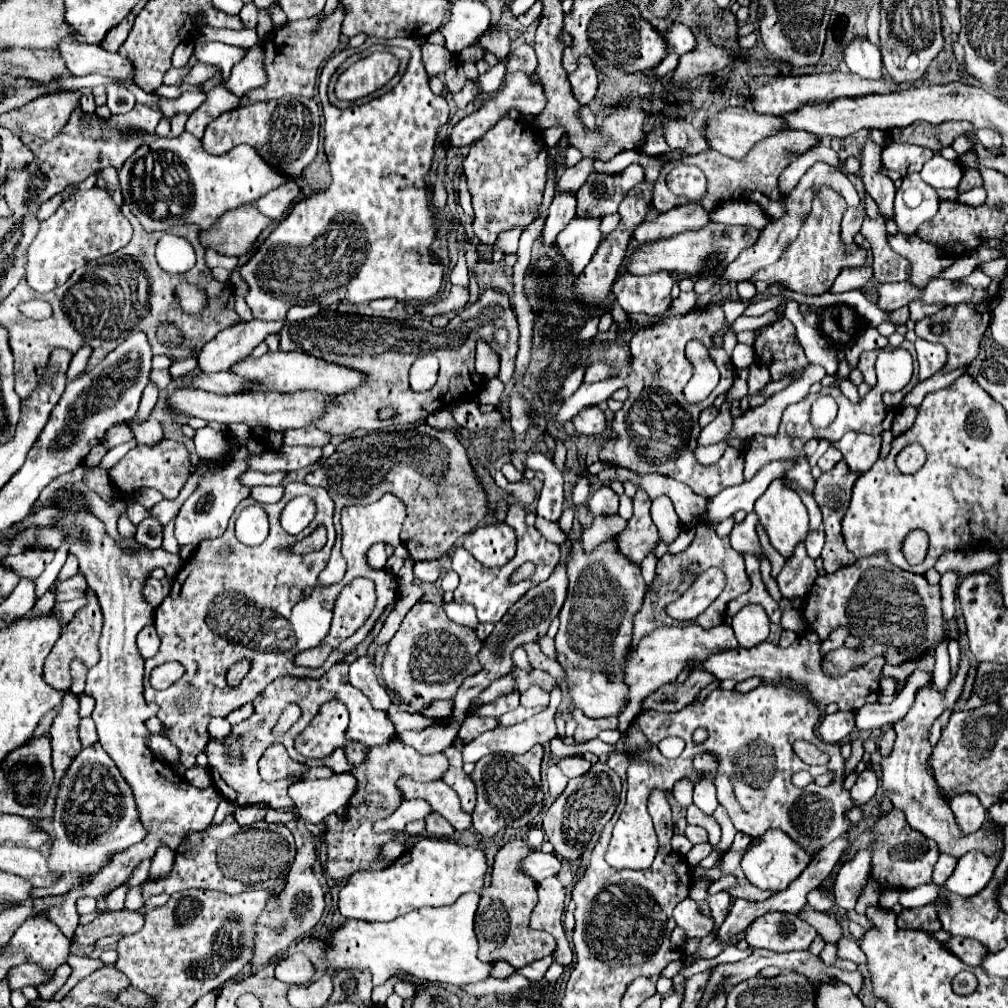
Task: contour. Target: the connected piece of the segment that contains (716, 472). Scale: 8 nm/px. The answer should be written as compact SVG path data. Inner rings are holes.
M709 304L705 308L693 308L687 314L681 316L663 316L657 324L641 326L633 332L633 338L629 342L633 360L633 370L629 378L623 382L629 386L631 396L625 400L623 410L615 412L613 418L613 434L603 444L603 450L599 454L601 460L609 460L617 466L629 468L639 474L657 472L671 476L683 484L687 484L695 494L701 496L717 496L723 488L739 485L745 482L743 478L744 449L736 449L728 446L723 456L710 466L701 466L693 458L695 440L701 432L699 428L699 412L707 406L713 406L715 398L729 390L733 384L733 366L729 368L729 356L721 350L715 350L711 346L711 338L717 334L717 330L723 324L723 310L719 304ZM689 340L699 340L709 350L711 360L721 372L721 380L717 388L709 394L707 400L701 404L687 404L683 398L683 388L693 376L693 364L685 356L685 346ZM615 436L619 436L615 440Z

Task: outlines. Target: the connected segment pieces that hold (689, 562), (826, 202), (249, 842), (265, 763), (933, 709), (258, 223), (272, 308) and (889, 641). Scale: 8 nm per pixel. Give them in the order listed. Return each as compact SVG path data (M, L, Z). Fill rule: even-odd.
M697 528L697 534L695 534L695 540L691 542L691 546L679 554L669 554L665 552L659 562L657 562L657 574L653 578L653 582L649 584L647 592L645 592L645 598L643 598L643 606L641 610L633 616L633 648L639 644L639 640L643 636L647 636L649 632L653 632L655 628L661 628L661 626L677 626L677 624L687 624L687 622L677 622L675 618L671 618L667 614L667 604L675 602L683 590L687 590L693 580L703 574L705 570L709 568L719 568L723 570L725 578L727 578L727 584L721 592L721 596L707 608L707 612L703 612L701 616L697 616L693 620L693 624L701 624L703 628L711 628L711 626L719 626L723 624L725 620L725 610L727 610L727 602L737 598L739 594L747 592L751 588L751 582L749 582L749 576L745 572L745 562L743 562L743 556L731 548L729 544L729 538L719 538L715 532L701 532L701 528Z
M821 188L813 200L811 214L807 216L797 240L785 248L785 252L775 264L769 264L755 272L753 280L761 280L767 284L781 282L789 290L801 294L823 294L831 288L843 268L865 266L867 250L859 244L843 244L841 240L841 216L845 214L845 208L847 204L841 194L833 192L831 188Z
M231 814L221 824L211 824L203 832L189 832L181 846L175 850L175 864L169 876L157 880L145 880L141 884L143 898L157 894L173 894L185 888L221 890L237 894L243 890L267 890L275 882L285 878L285 862L291 860L291 852L285 846L285 826L257 822L253 826L241 826Z
M275 744L265 750L261 756L261 778L265 782L277 782L285 780L289 776L295 776L299 780L307 778L331 778L335 772L327 766L305 766L301 762L295 762L289 758L287 750L281 744Z
M961 652L959 658L959 668L957 674L951 678L949 686L941 692L937 686L923 686L917 690L915 702L909 708L909 712L897 720L893 724L893 730L897 732L897 740L893 746L893 752L889 758L883 758L881 762L881 786L883 790L889 794L891 802L895 808L901 808L905 812L905 818L909 822L909 826L921 834L925 834L927 838L935 840L939 850L953 856L953 858L961 858L963 854L977 850L977 852L985 852L985 856L1001 856L1003 854L1003 828L997 826L997 830L987 832L983 826L975 832L975 834L967 834L963 836L963 832L957 828L957 822L953 818L953 812L949 808L949 804L945 804L945 798L941 796L941 788L937 786L933 768L929 764L931 758L931 744L929 744L929 730L933 726L933 722L941 716L941 712L945 710L953 710L963 686L965 686L965 678L969 672L969 656L965 652Z
M255 204L239 206L217 222L213 230L201 234L201 244L223 256L243 256L257 242L259 234L275 220L261 214Z
M372 36L368 37L359 47L344 48L341 52L337 52L335 56L331 56L327 60L327 64L323 66L321 76L319 76L319 98L321 98L321 106L323 106L323 114L325 114L325 152L327 152L327 158L329 158L333 182L331 182L331 186L327 190L317 192L317 194L301 200L291 210L291 214L283 222L277 224L277 228L269 234L269 238L259 246L259 250L255 252L255 256L243 266L243 274L241 276L247 280L247 284L251 288L245 300L247 300L249 308L253 310L253 316L259 318L259 320L267 320L267 322L285 320L285 314L287 314L289 306L293 306L293 304L301 304L301 306L307 306L307 304L329 306L329 304L341 302L341 300L351 300L353 304L361 304L361 302L371 302L375 298L397 298L399 302L413 302L413 300L427 302L427 300L431 300L441 290L441 284L443 284L443 268L441 268L441 264L433 264L431 262L431 242L433 242L435 230L433 230L433 208L429 206L427 192L425 192L425 186L427 186L425 184L425 178L427 178L427 172L429 172L429 166L431 166L431 160L433 160L433 144L435 144L437 132L449 120L449 104L447 104L445 98L433 94L431 88L429 88L429 74L427 74L427 70L423 66L423 60L421 60L421 46L415 44L414 38L401 38L401 40L397 40L397 38L384 39ZM375 44L403 46L403 48L407 48L411 52L411 62L409 62L409 68L405 70L401 82L391 92L387 92L387 94L383 94L379 98L373 98L367 104L351 106L347 110L335 108L327 100L327 82L329 82L329 78L333 76L333 72L339 68L339 64L344 62L346 58L349 58L353 54L361 53L361 51Z
M885 552L863 556L851 566L819 576L805 596L803 618L821 640L837 626L847 626L863 644L867 636L873 636L873 644L875 648L883 648L887 664L921 658L925 650L933 642L941 642L945 634L939 586L929 584L921 574L905 572L889 564Z

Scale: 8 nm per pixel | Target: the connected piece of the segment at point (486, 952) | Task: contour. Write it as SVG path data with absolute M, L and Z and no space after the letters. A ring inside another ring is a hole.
M511 840L495 856L491 886L481 890L481 902L479 902L477 916L475 916L475 934L477 934L477 940L479 940L479 960L485 960L485 962L505 960L505 962L511 964L513 954L531 954L533 960L539 960L543 956L549 956L555 950L555 938L551 934L547 934L543 930L531 930L529 928L529 916L531 916L531 912L533 912L533 908L537 906L539 900L537 900L537 884L531 876L525 876L521 872L521 862L531 852L533 850L523 840Z

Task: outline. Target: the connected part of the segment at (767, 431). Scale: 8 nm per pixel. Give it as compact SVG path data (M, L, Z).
M809 366L807 370L799 372L797 380L789 388L773 394L771 398L767 398L765 404L749 408L743 416L737 416L733 420L733 428L727 434L725 442L729 444L729 440L735 440L735 438L751 440L757 434L775 436L781 424L781 416L783 416L781 412L789 404L795 404L797 400L805 398L805 394L809 394L809 386L820 382L825 376L826 372L822 366Z

